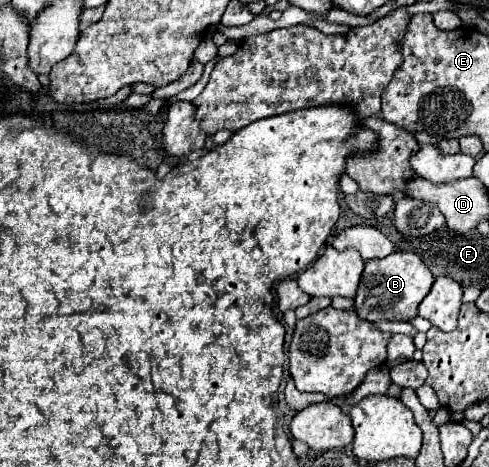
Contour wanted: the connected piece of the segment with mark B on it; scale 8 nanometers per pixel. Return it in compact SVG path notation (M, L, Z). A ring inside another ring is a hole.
M393 252L387 258L371 260L365 264L361 284L355 296L355 312L363 320L411 320L417 316L419 302L429 294L433 286L433 274L427 264L413 252ZM375 312L389 312L391 318L375 318Z

